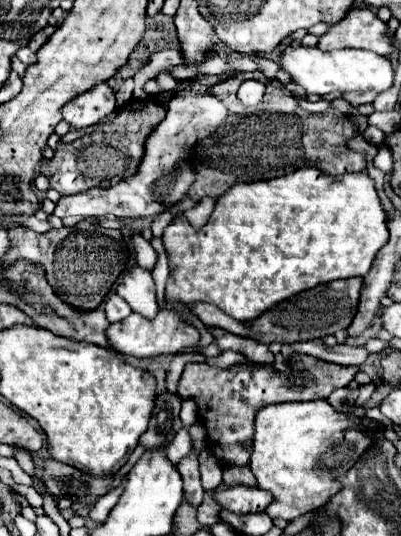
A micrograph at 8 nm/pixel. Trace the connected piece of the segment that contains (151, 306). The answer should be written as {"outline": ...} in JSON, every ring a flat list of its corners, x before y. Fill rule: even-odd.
{"outline":[[133,267,123,275,123,283,117,285,117,295,123,297,135,313,147,319,153,319,159,311,155,301,153,277,141,267]]}

